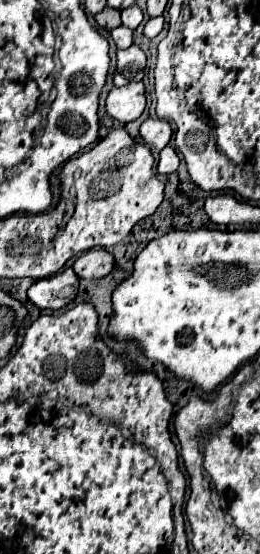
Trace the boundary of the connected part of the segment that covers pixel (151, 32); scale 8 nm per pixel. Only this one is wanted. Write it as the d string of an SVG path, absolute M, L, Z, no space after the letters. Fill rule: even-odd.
M163 16L161 18L149 18L149 22L145 24L145 36L147 38L155 38L161 30L163 30Z

